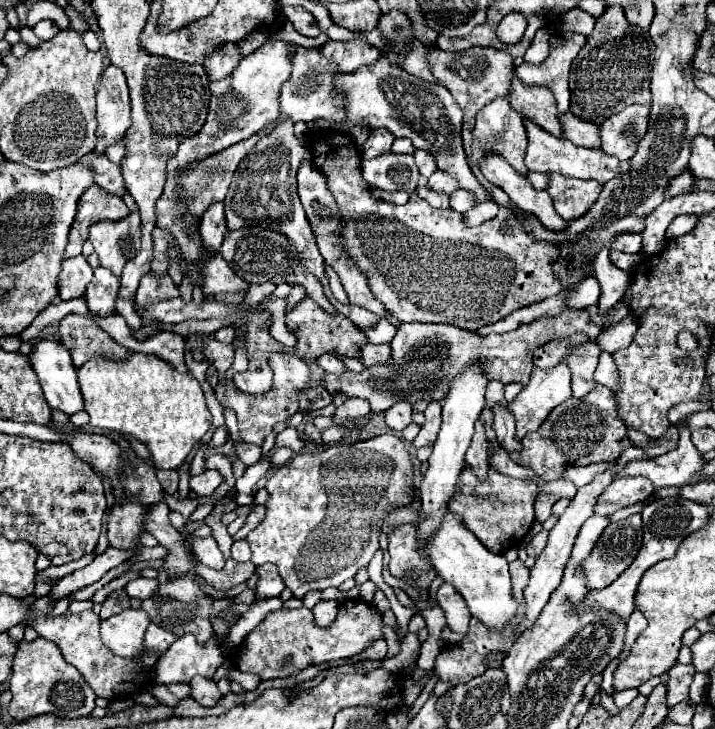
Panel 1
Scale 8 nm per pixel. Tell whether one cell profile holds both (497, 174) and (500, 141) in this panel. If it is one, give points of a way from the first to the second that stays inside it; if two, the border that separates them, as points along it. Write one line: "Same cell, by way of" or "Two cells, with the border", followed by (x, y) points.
Two cells, with the border (480, 166), (488, 154), (493, 154), (505, 159), (519, 175), (527, 178)

